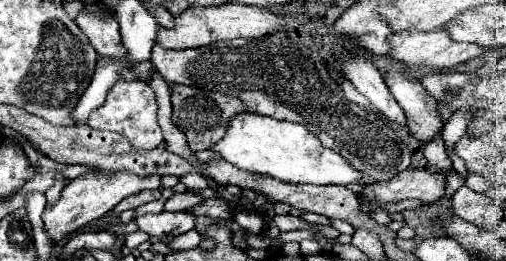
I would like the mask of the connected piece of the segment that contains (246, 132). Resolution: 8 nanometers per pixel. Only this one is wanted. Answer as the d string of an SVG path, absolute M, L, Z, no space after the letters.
M239 113L229 121L229 127L221 141L213 145L227 163L249 173L271 175L285 183L313 183L313 185L349 185L357 183L363 175L357 173L339 153L325 149L323 143L313 137L305 127L295 123L283 123L273 117Z

